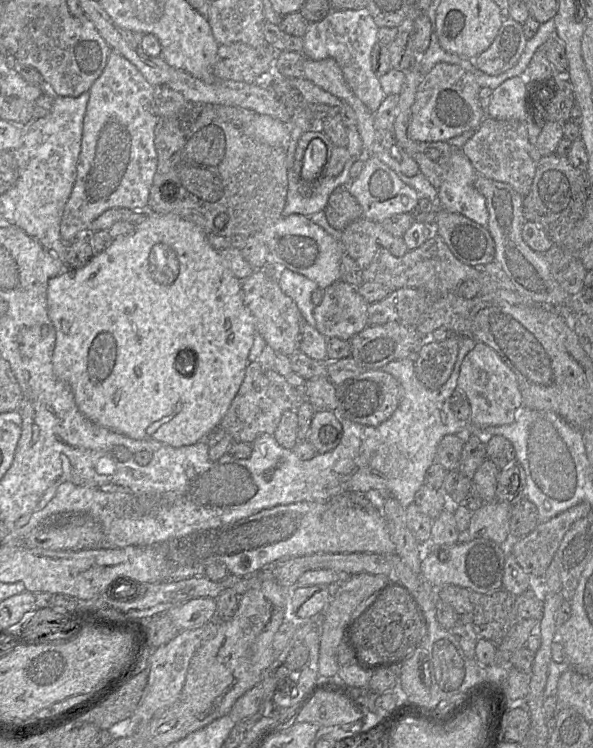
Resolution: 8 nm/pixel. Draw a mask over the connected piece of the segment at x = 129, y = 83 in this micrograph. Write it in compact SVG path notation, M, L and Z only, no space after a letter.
M112 50L102 74L92 84L89 93L90 97L83 121L76 180L64 206L60 222L60 236L65 243L79 231L89 229L91 222L110 208L146 210L157 169L154 131L159 117L155 113L154 106L155 87L144 78L134 64Z

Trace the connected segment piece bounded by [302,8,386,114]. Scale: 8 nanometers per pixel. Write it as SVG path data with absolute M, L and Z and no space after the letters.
M367 8L332 10L321 21L309 23L302 37L304 56L315 61L325 58L334 59L348 87L373 114L386 96L371 68L371 52L377 42L378 29Z

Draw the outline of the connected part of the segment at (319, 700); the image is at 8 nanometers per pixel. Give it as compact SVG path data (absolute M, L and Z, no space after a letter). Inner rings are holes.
M318 691L302 708L295 718L295 722L307 722L320 727L333 727L359 720L359 714L343 696Z

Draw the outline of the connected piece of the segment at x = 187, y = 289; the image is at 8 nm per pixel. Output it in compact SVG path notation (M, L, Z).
M148 213L129 235L119 235L109 247L95 253L82 268L63 270L48 281L48 315L56 332L52 364L55 375L67 383L80 412L93 423L138 440L155 440L173 447L203 441L218 428L243 382L248 355L256 333L255 319L243 302L241 280L213 249L205 233L195 223L176 214Z

